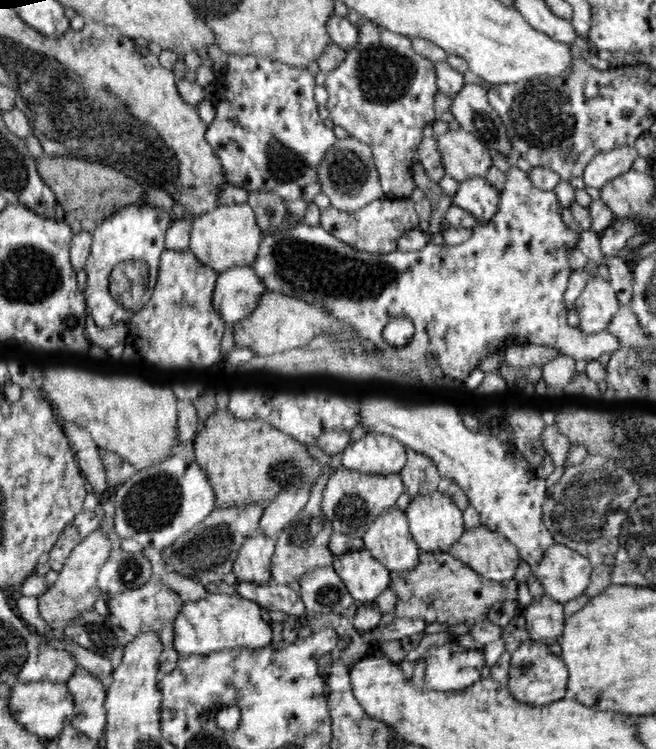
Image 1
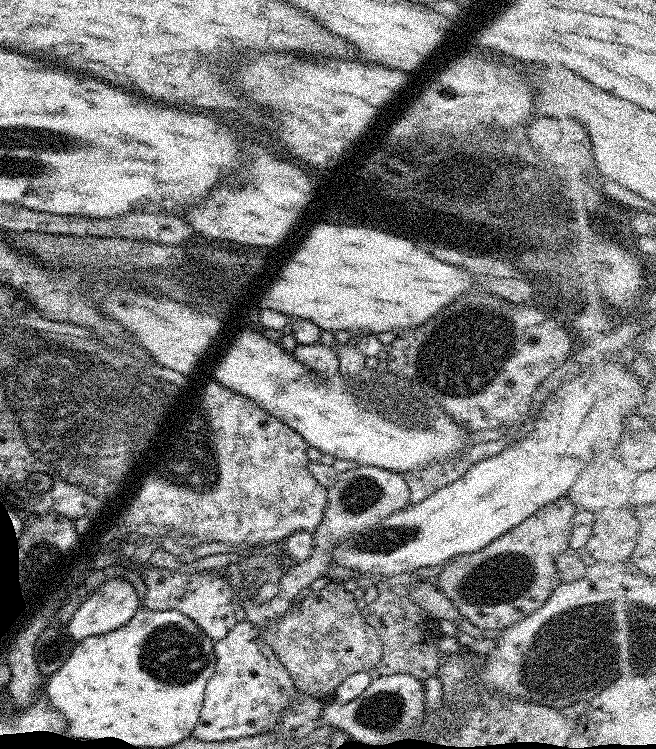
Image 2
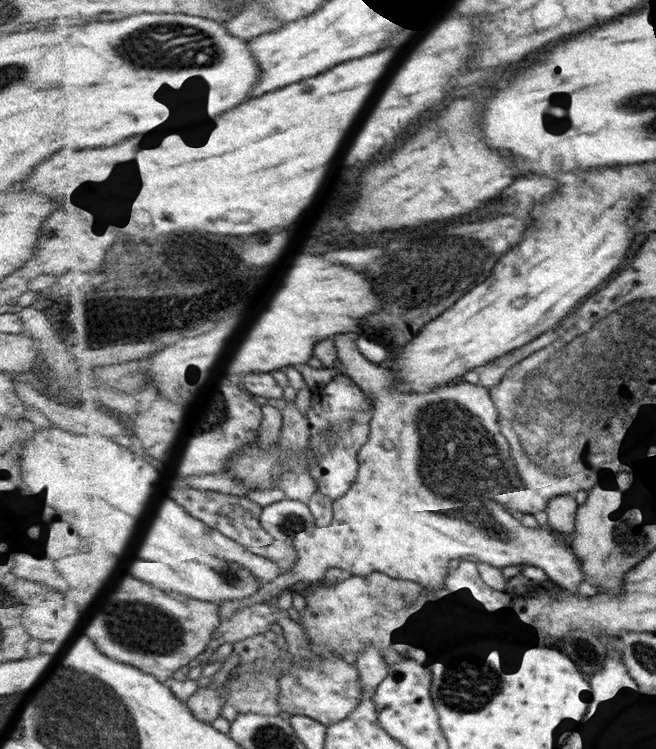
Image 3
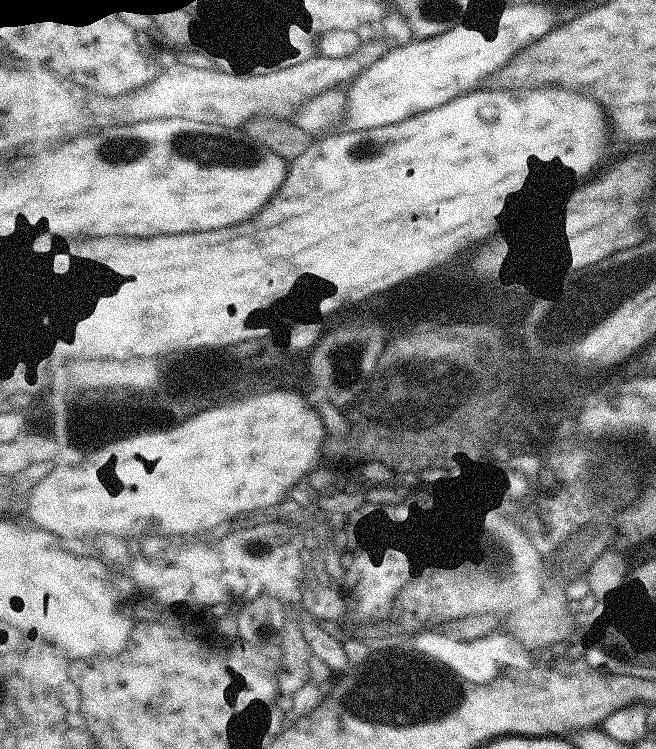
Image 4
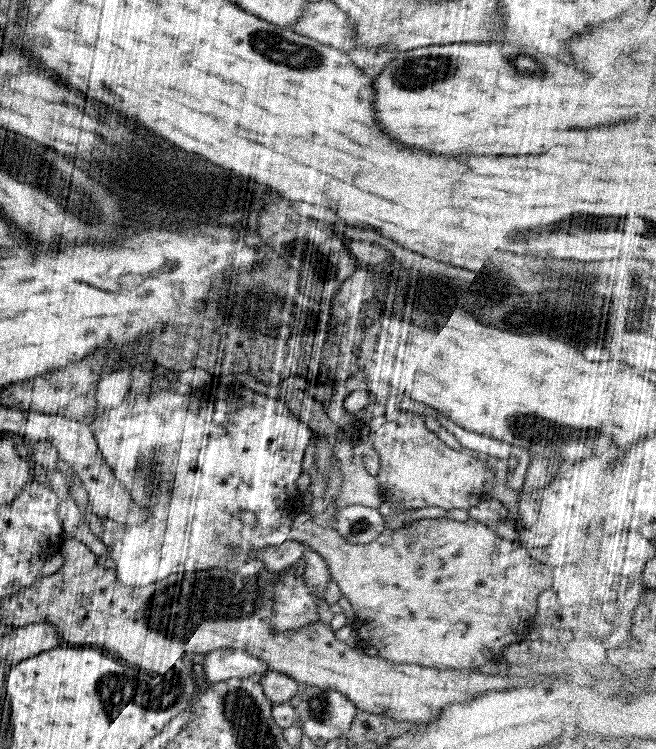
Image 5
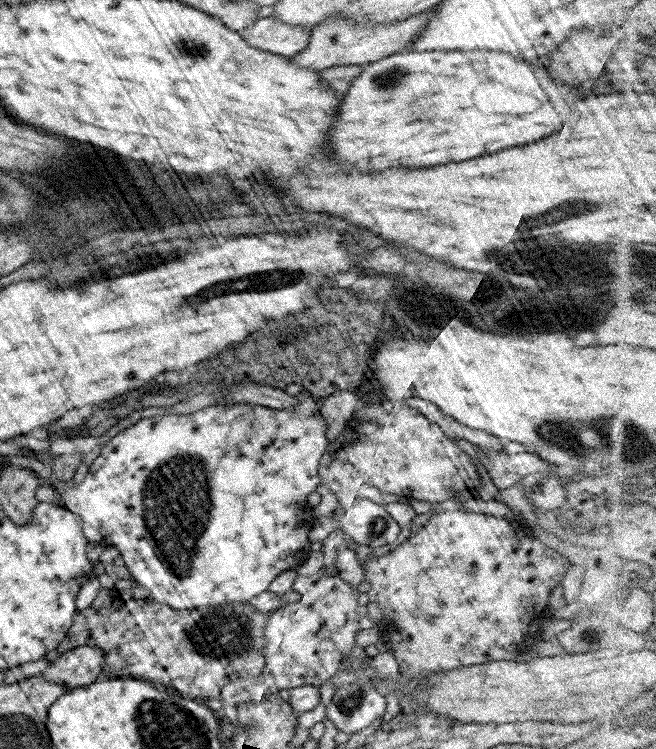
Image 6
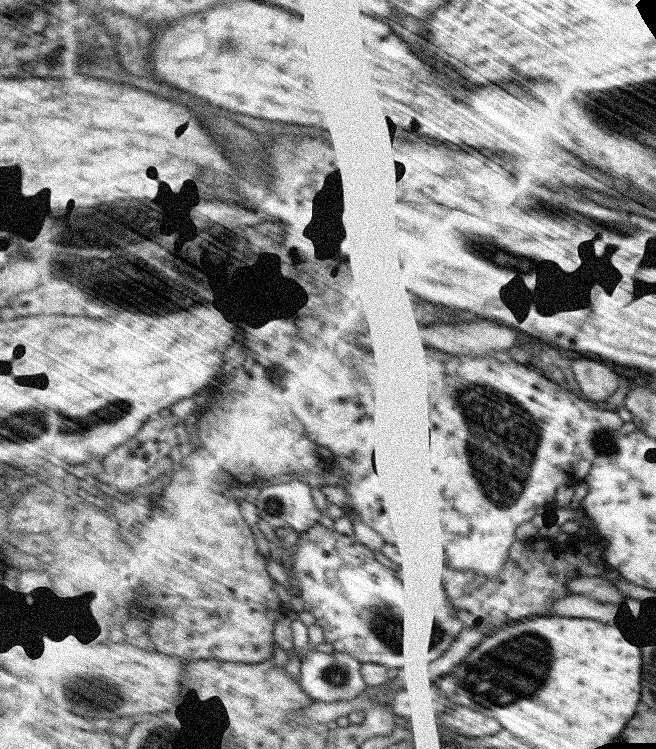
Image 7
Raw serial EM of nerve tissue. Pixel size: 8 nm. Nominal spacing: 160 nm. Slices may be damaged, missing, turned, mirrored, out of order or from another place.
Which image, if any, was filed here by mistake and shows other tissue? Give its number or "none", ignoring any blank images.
1

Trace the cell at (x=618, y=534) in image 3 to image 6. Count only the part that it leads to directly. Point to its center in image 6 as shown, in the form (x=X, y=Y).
(x=16, y=488)

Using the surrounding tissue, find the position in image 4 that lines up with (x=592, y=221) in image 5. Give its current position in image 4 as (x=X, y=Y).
(x=92, y=323)

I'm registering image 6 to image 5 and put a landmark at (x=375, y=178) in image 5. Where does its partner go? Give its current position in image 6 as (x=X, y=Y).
(x=367, y=186)

